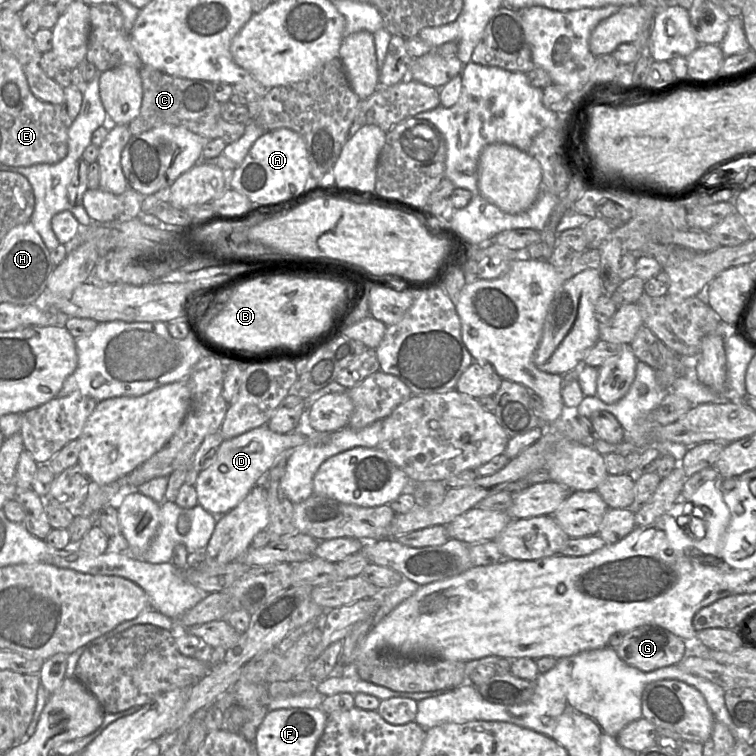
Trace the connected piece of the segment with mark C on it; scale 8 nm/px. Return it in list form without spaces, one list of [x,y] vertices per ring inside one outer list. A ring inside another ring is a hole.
[[[150,65],[140,68],[140,76],[142,102],[139,115],[127,125],[131,135],[162,125],[174,125],[183,126],[208,140],[221,138],[226,144],[230,144],[244,134],[246,124],[229,123],[222,118],[222,104],[215,98],[212,82],[171,76]]]

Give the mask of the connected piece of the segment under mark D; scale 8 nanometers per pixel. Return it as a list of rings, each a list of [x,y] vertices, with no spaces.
[[[267,425],[254,428],[244,434],[241,434],[232,439],[224,440],[216,453],[213,462],[197,477],[195,489],[197,493],[197,501],[204,510],[211,513],[215,517],[222,516],[234,509],[248,493],[264,479],[268,470],[272,467],[276,458],[284,451],[290,448],[295,448],[304,444],[319,445],[322,444],[326,436],[329,434],[312,435],[306,437],[296,432],[287,434],[279,434],[271,431]]]

